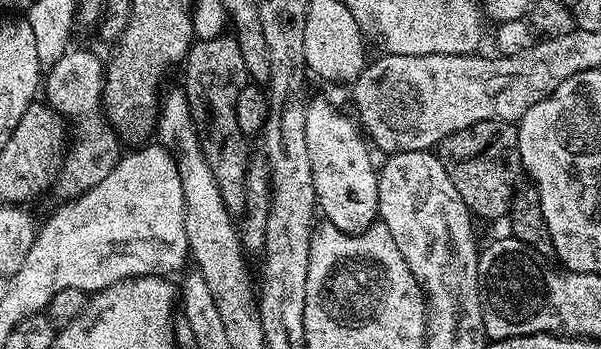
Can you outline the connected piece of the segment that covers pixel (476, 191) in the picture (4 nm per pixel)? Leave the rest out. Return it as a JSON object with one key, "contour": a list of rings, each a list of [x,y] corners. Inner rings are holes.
{"contour":[[[479,121],[448,135],[436,148],[447,177],[455,181],[459,197],[478,220],[504,220],[511,209],[511,197],[523,175],[517,128],[507,121]]]}

